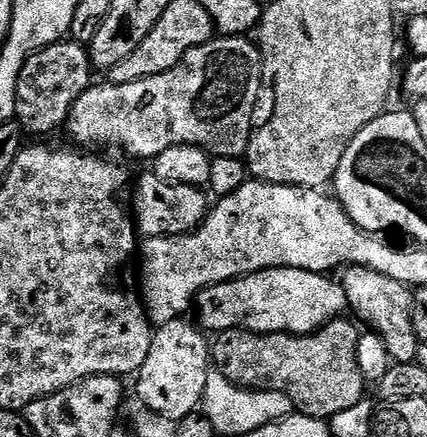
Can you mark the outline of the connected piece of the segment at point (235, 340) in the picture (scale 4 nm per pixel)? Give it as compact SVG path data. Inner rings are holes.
M344 317L331 319L324 327L319 327L309 335L256 335L252 331L222 331L211 340L210 363L222 377L226 377L226 381L234 385L254 391L286 393L299 414L331 421L338 413L354 409L354 405L365 402L366 399L366 382L358 365L361 332L356 331L355 322L347 323L346 320Z

